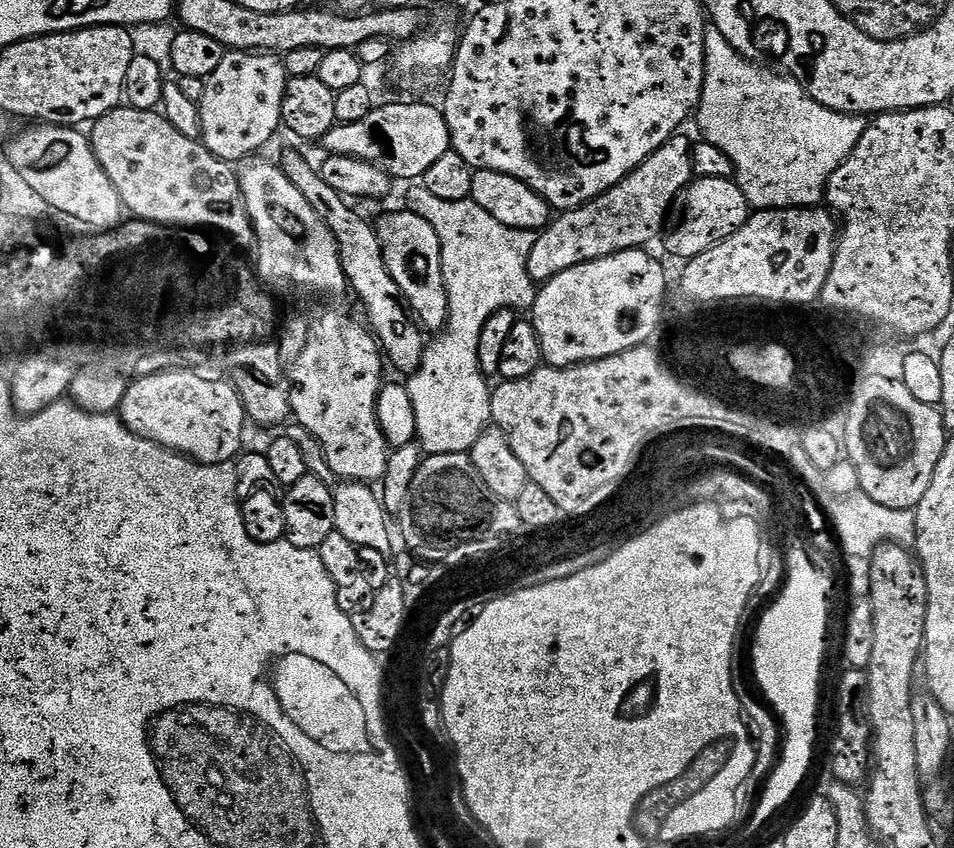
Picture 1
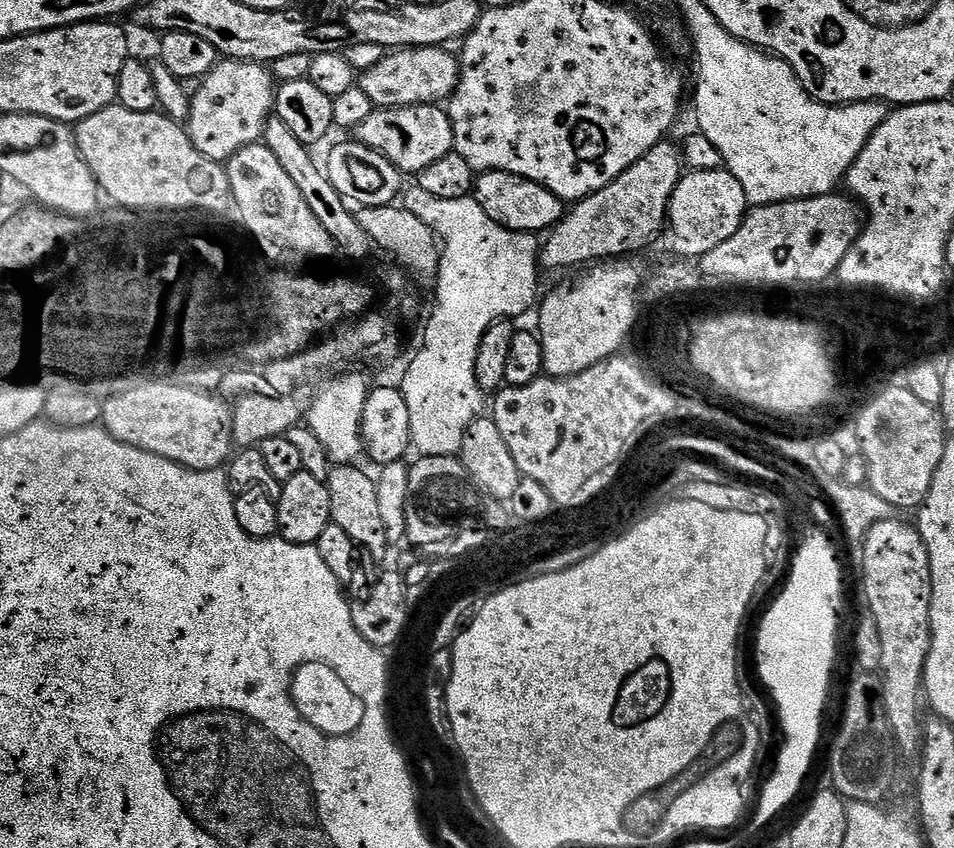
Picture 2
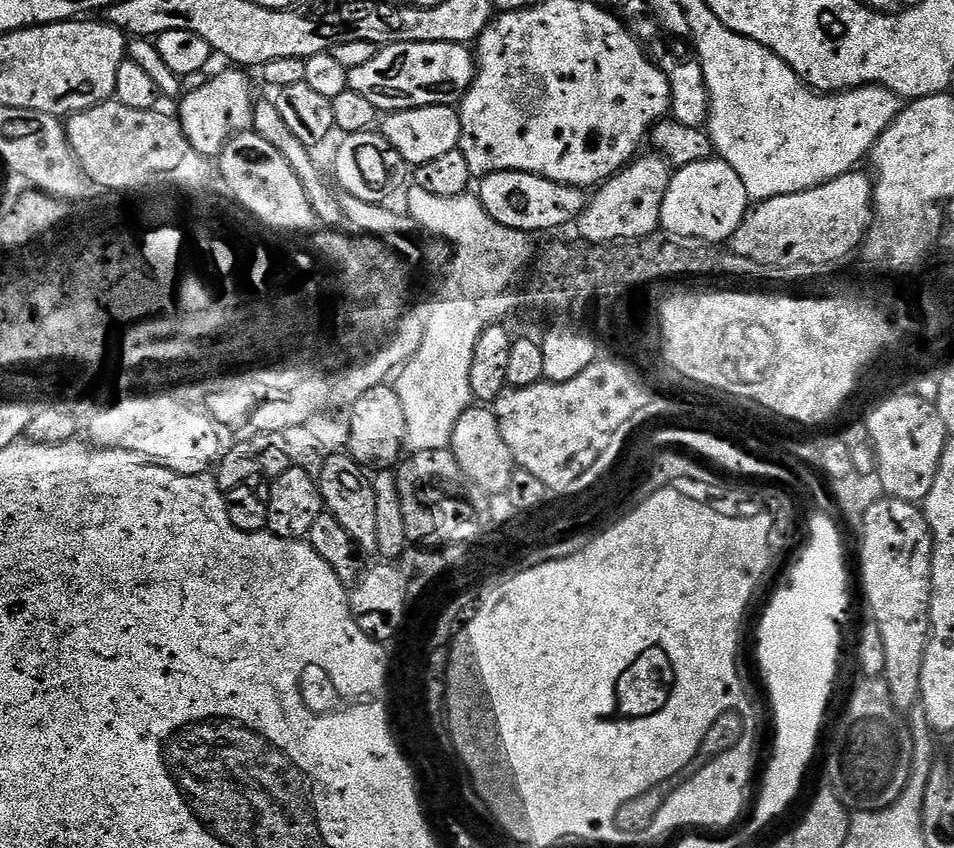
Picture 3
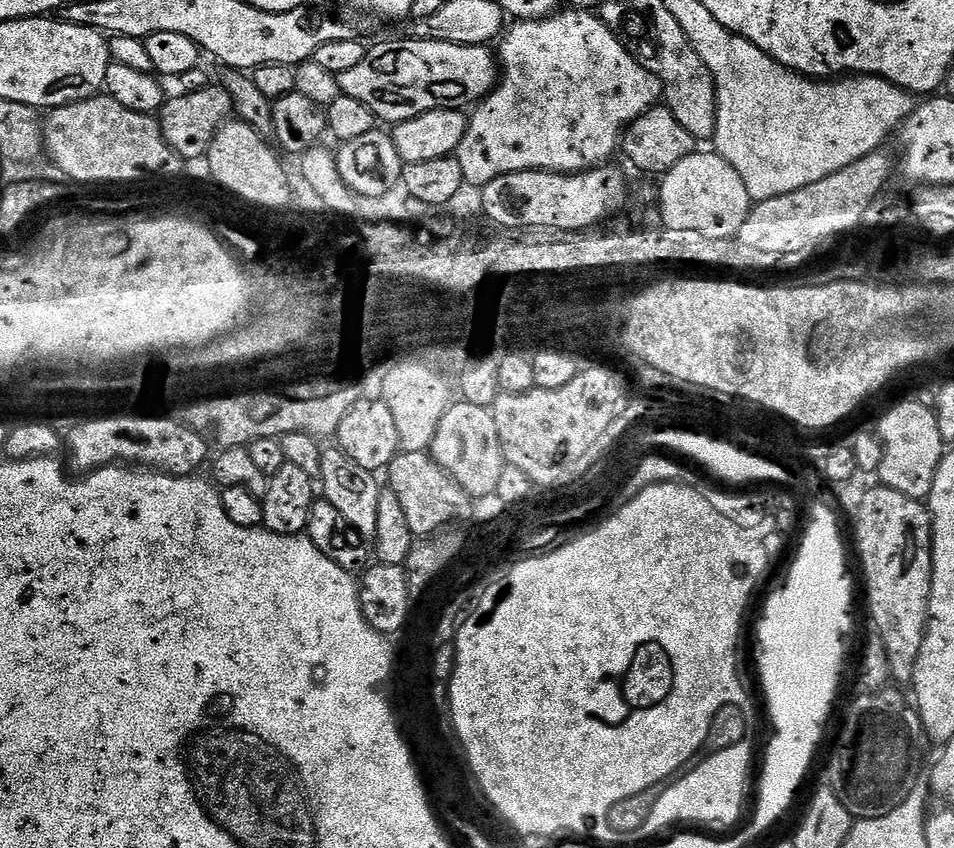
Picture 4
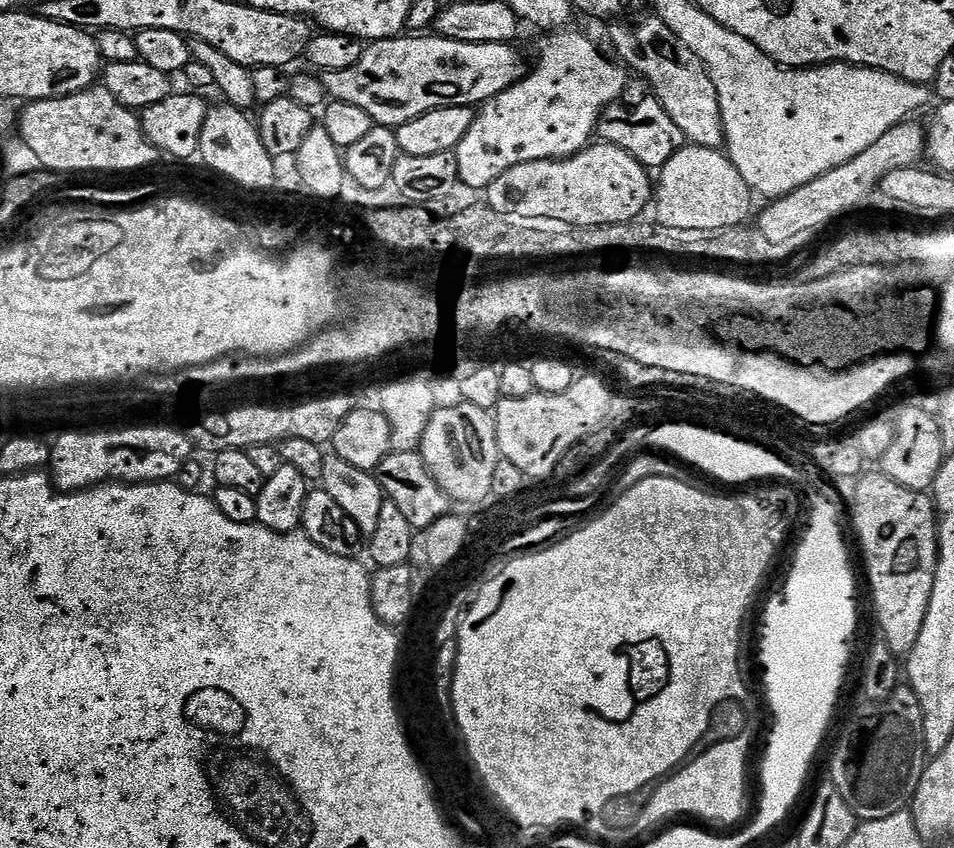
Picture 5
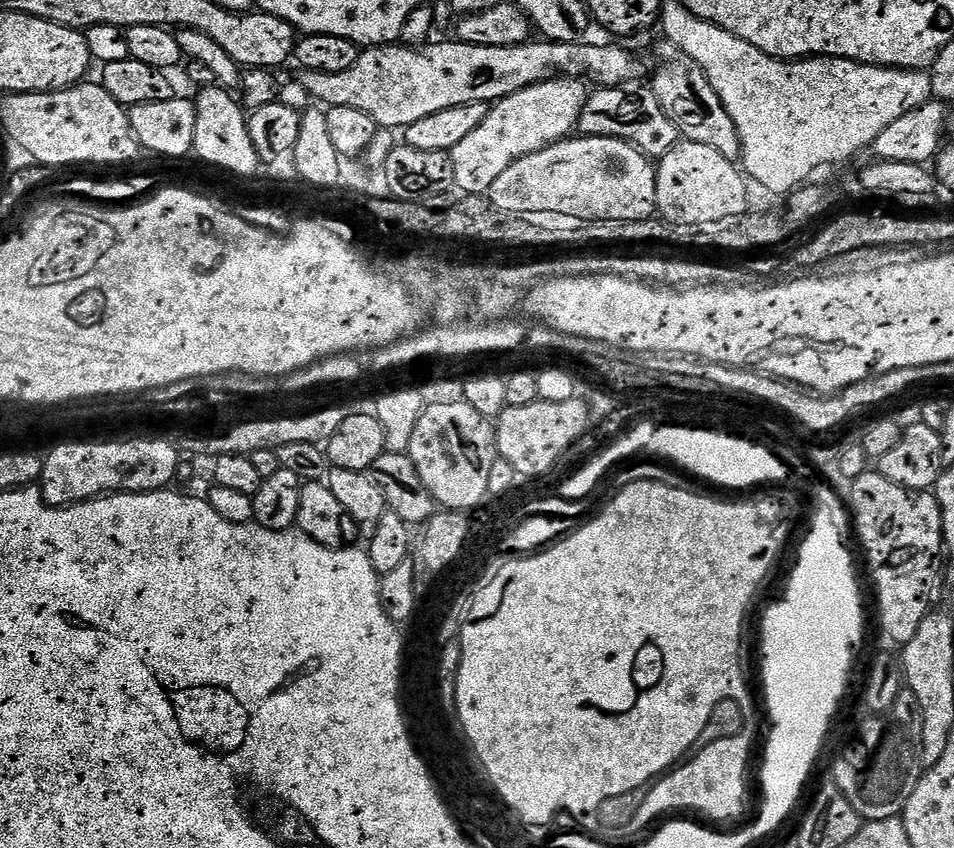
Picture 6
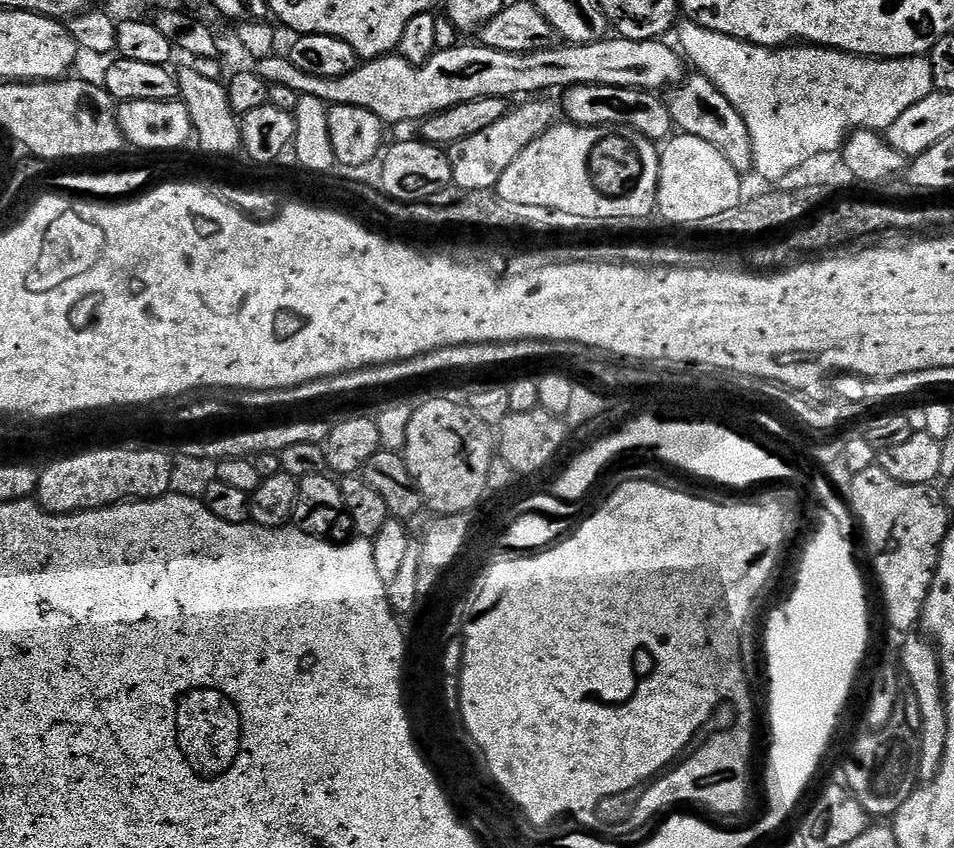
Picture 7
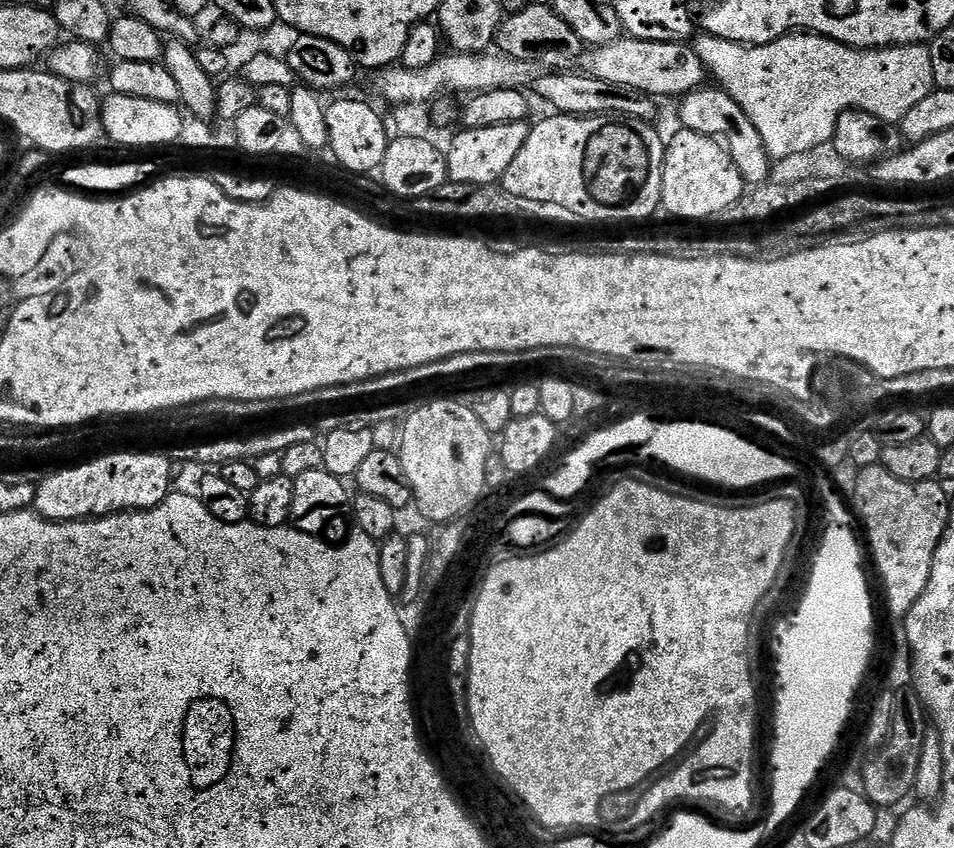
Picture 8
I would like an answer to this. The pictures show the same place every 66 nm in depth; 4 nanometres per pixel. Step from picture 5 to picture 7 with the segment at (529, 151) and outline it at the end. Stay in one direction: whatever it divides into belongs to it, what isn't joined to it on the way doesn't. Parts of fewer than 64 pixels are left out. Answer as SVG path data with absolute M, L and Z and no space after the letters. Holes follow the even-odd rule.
M532 98L527 102L513 107L505 116L498 118L494 126L486 126L486 130L466 138L462 142L451 145L447 154L452 167L453 185L460 187L466 193L470 191L495 189L498 178L506 174L506 166L530 146L539 136L551 128L558 120L558 108L548 101L548 98Z

